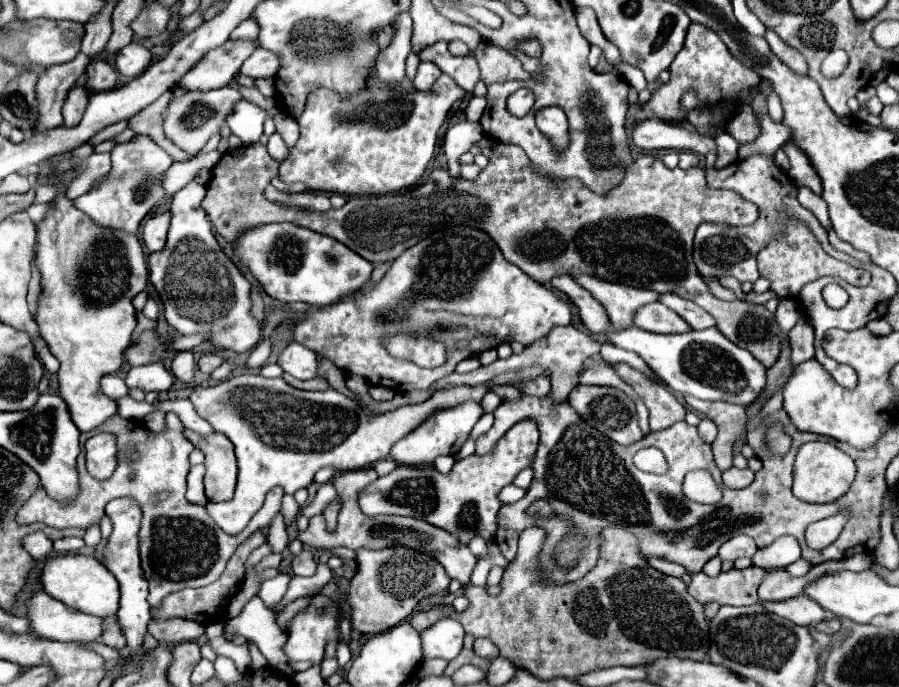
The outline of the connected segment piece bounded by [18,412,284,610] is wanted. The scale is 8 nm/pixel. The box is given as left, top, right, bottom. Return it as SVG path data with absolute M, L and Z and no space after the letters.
M175 413L166 414L166 430L164 432L150 432L142 420L126 420L122 416L112 416L104 422L104 426L98 426L94 432L112 432L118 438L118 466L114 474L100 482L92 478L86 469L84 448L85 442L92 436L92 432L80 434L80 454L78 456L78 474L80 474L80 498L72 506L60 506L58 502L52 502L40 488L20 510L18 522L20 524L32 524L32 522L44 522L52 528L78 527L87 529L92 524L99 524L103 517L105 507L112 498L130 496L140 502L142 506L142 528L140 528L140 558L142 568L149 582L148 602L156 610L160 608L162 599L172 593L186 588L186 586L206 586L220 578L220 574L226 568L226 562L234 554L234 550L256 530L262 530L272 524L276 514L280 512L280 502L284 496L284 490L276 486L276 490L270 490L266 496L264 506L256 512L256 516L250 520L244 532L238 536L226 534L216 522L210 518L204 506L194 506L184 498L186 492L186 474L190 470L188 454L194 450L192 442L184 436L184 424Z

